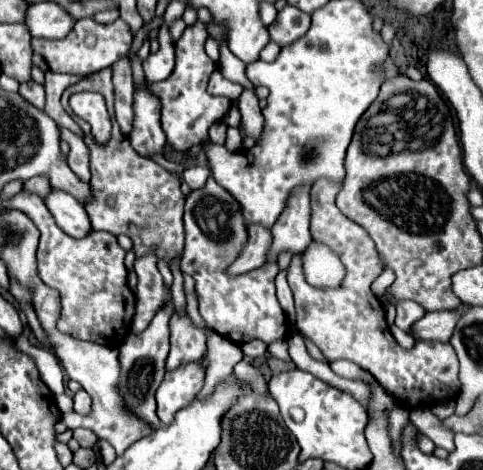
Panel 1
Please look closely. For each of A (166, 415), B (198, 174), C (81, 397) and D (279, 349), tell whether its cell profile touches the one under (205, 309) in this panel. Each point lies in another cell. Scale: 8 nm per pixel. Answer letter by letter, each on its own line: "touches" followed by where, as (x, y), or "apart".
A: apart
B: touches (202, 185)
C: apart
D: touches (278, 339)

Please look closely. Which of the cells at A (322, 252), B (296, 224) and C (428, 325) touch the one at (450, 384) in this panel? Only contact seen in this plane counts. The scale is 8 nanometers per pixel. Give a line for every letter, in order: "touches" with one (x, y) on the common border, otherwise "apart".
A: touches (339, 259)
B: touches (310, 213)
C: touches (433, 340)

